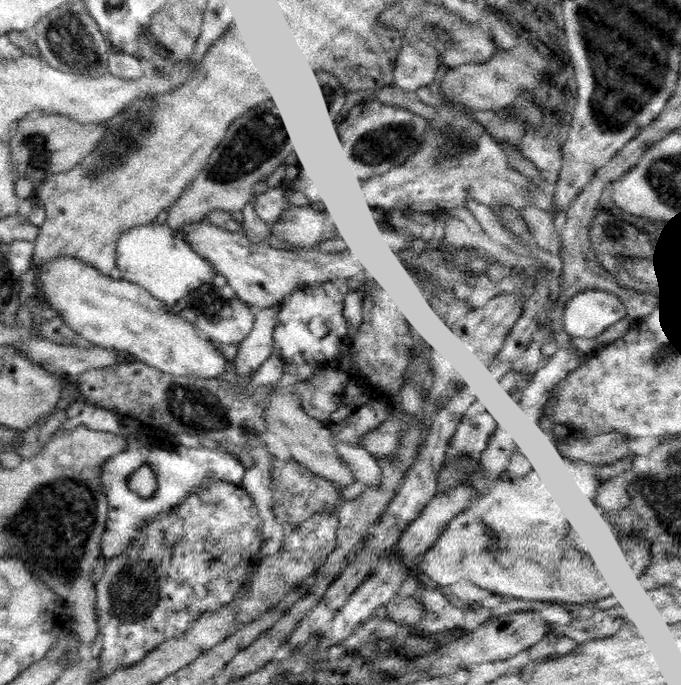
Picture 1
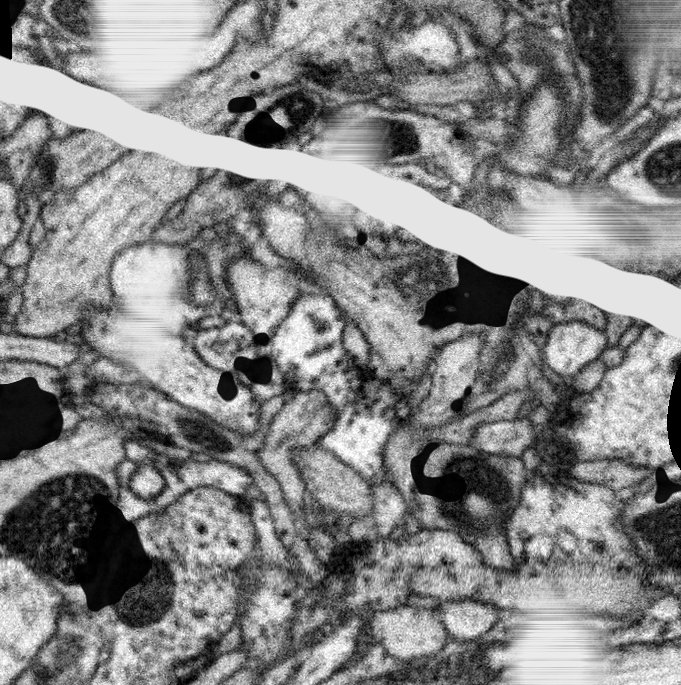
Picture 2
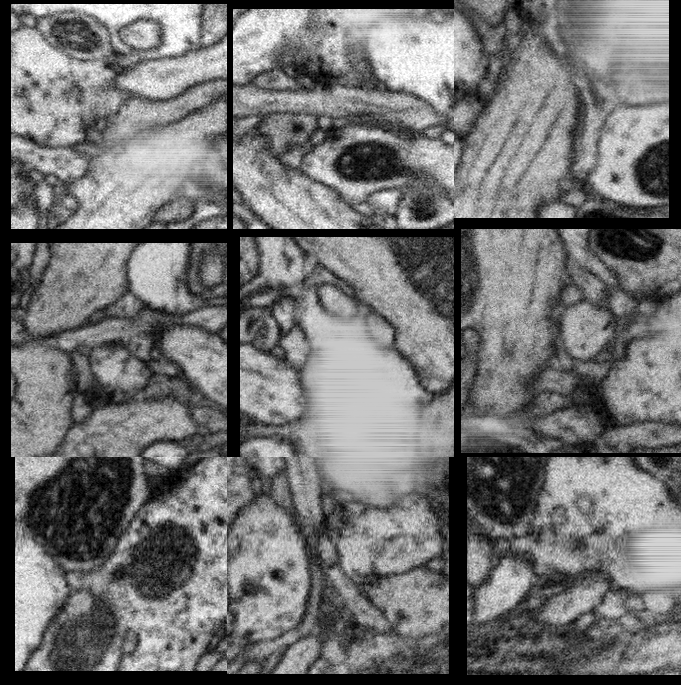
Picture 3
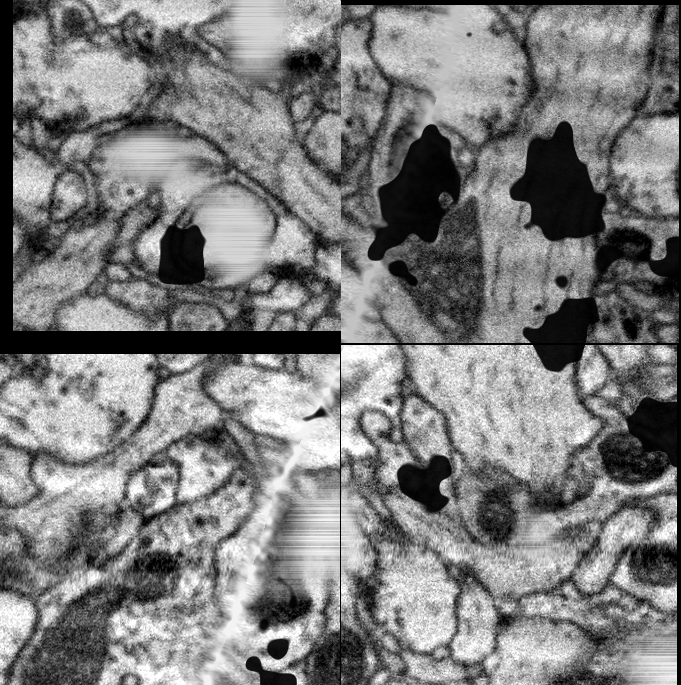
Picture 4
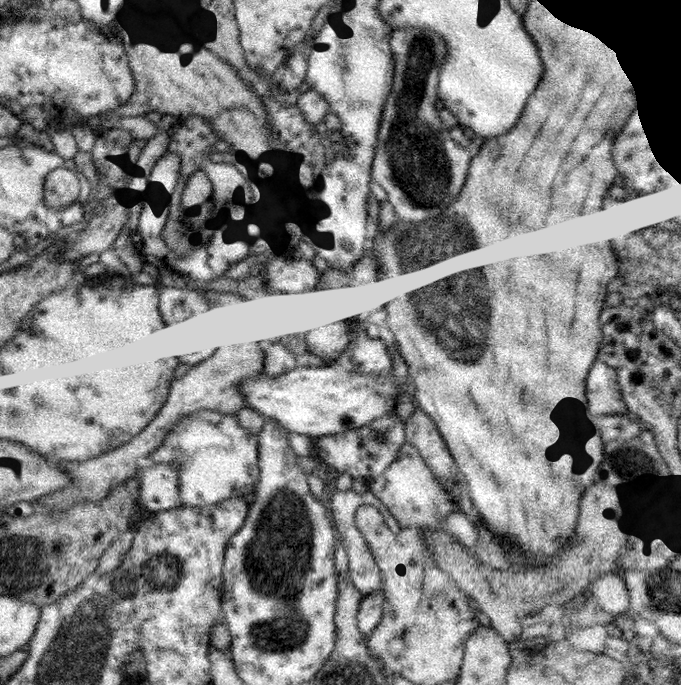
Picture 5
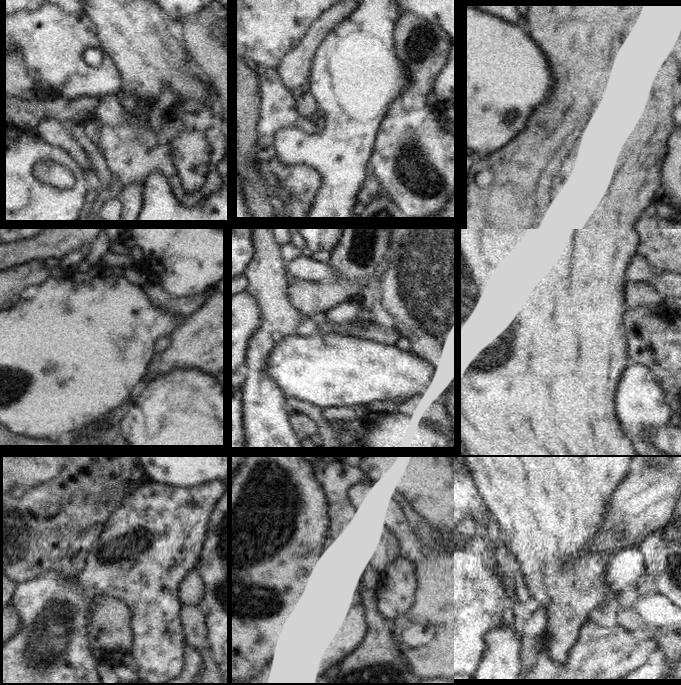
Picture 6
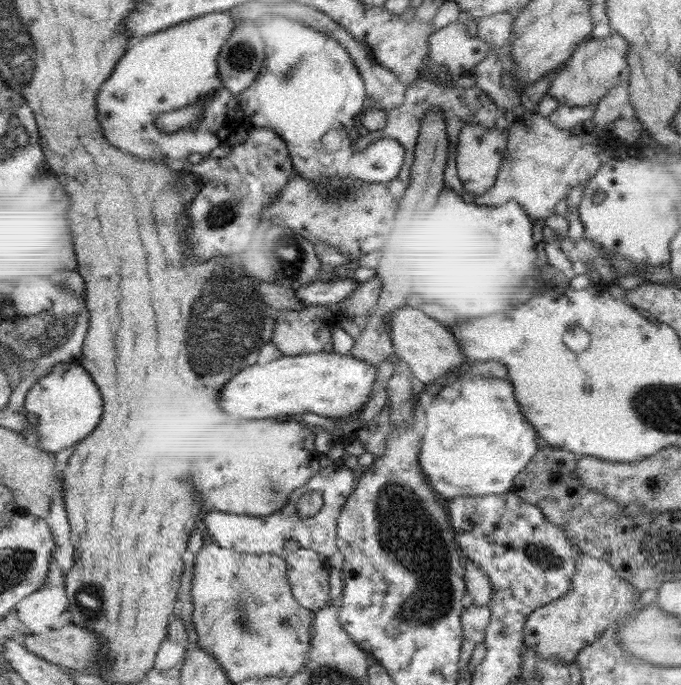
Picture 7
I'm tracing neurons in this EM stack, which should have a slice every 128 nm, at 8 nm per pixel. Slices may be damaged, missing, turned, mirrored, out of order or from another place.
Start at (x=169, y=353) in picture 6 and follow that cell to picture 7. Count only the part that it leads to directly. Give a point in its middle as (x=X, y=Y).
(x=428, y=351)

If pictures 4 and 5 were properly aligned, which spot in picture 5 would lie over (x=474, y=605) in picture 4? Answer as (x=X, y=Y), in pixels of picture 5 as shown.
(x=482, y=630)

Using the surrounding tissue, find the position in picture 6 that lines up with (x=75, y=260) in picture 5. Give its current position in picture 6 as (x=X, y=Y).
(x=61, y=251)

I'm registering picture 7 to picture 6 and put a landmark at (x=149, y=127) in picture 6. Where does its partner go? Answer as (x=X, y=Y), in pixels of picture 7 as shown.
(x=518, y=145)

